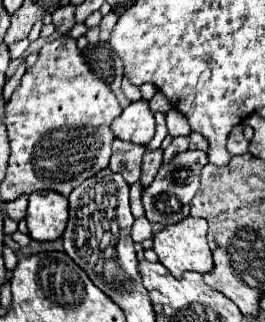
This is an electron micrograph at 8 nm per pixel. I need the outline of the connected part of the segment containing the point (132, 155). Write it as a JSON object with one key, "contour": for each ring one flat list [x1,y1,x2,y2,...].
{"contour":[[115,138,113,140,113,154,111,154,109,168,117,170,119,174,123,174,123,178,129,184,139,182,143,152,145,152,145,146,133,144,133,142,127,142,127,140,121,140,121,138]]}

